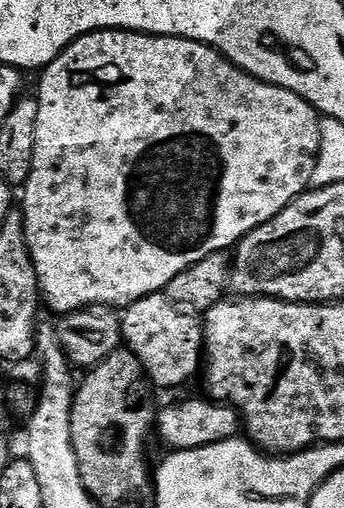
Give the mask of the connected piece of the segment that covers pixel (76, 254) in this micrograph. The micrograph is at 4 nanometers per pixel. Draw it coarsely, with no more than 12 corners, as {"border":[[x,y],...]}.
{"border":[[208,44],[43,69],[28,253],[123,310],[309,191],[321,113]]}

